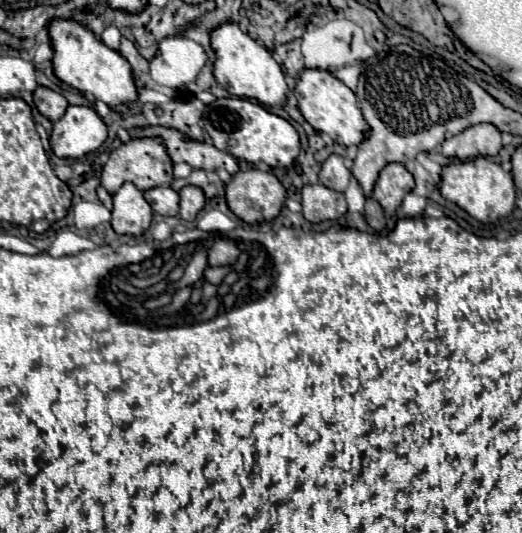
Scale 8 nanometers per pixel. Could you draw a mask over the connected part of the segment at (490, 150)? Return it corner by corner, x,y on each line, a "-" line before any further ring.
479,124
463,130
455,138
449,138
441,144
441,154
451,160
467,160
467,158
493,158
501,150
501,132
491,124

